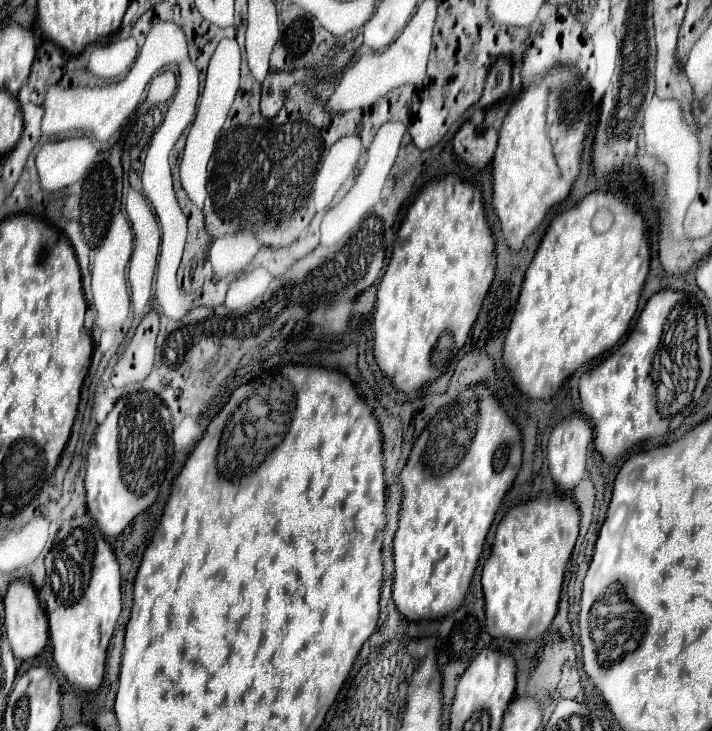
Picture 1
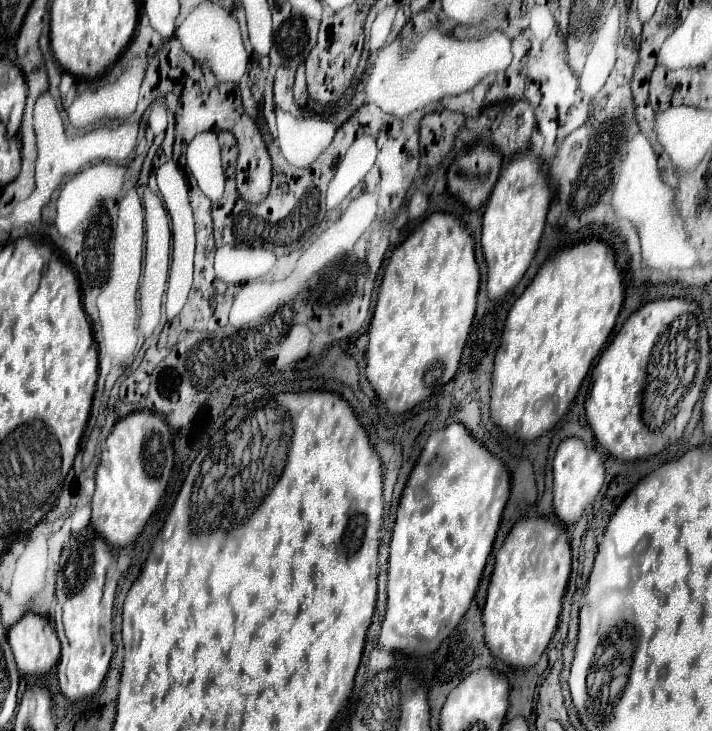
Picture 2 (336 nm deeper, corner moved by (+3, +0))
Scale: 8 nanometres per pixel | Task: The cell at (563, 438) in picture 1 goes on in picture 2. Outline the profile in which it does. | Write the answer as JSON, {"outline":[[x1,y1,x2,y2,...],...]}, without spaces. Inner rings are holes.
{"outline":[[566,438,554,456,554,512,560,522,576,524,584,510,594,502,604,484,604,464,596,448,586,446,580,438]]}

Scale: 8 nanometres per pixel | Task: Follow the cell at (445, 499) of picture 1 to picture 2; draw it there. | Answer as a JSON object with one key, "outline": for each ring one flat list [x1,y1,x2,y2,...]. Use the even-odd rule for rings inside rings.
{"outline":[[452,422,444,428,444,436,440,436,440,460,444,460,444,464,436,464,436,468,424,468,424,464,414,466,398,506,388,560,388,608,378,638,380,648,390,652,428,656,452,634,474,600,482,570,496,540,502,510,510,496,508,470,470,436,464,424]]}

